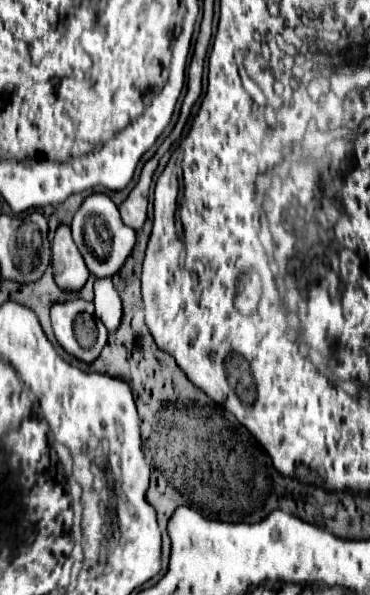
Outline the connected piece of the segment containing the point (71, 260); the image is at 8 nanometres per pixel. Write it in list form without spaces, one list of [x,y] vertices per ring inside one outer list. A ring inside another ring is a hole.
[[[69,226],[57,228],[51,250],[53,250],[55,284],[65,292],[79,292],[89,278],[89,270],[85,268],[83,256],[73,244]]]

